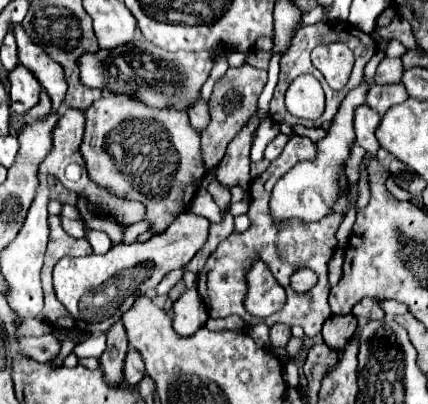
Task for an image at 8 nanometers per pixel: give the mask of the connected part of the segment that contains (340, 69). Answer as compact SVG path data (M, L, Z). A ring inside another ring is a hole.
M345 43L318 45L312 50L311 62L330 83L332 89L342 89L350 77L354 54Z

